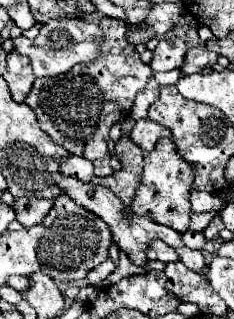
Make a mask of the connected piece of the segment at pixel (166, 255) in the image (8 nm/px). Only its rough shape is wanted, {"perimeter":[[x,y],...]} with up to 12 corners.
{"perimeter":[[152,240],[160,262],[180,260],[178,252],[162,240]]}

